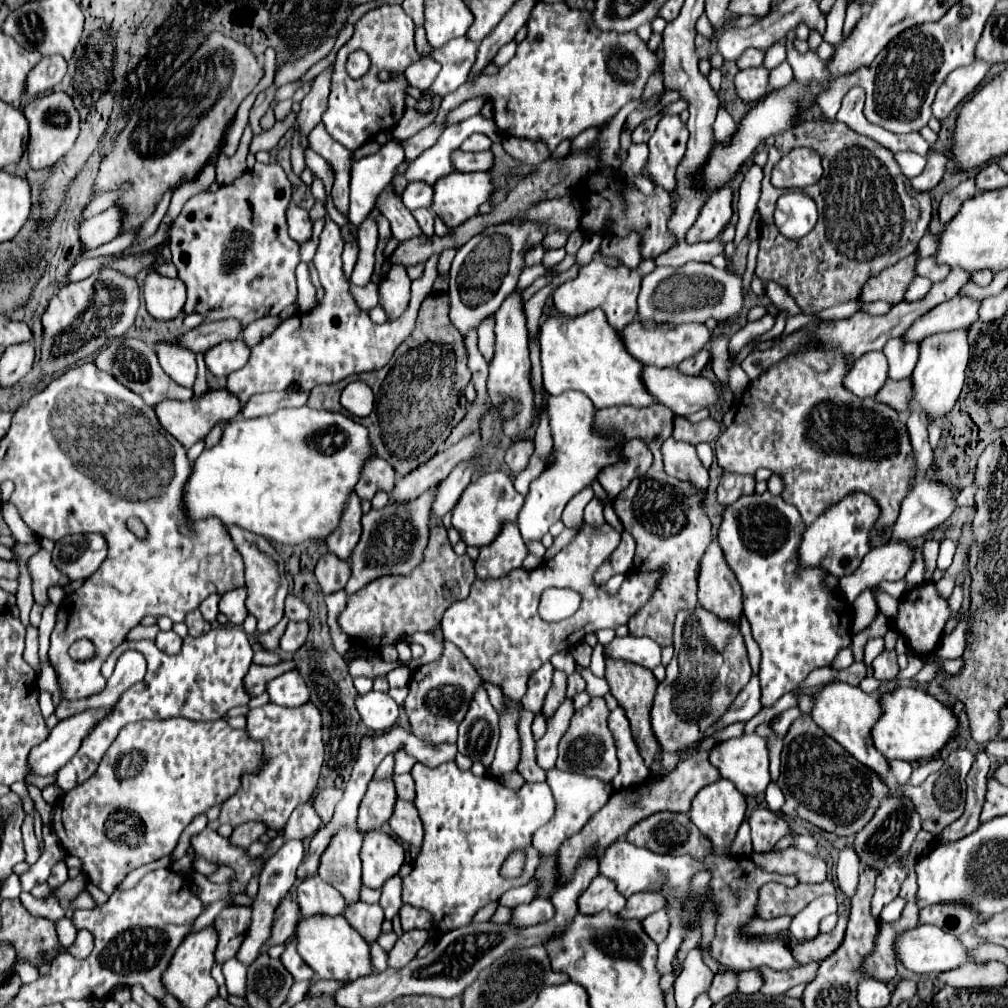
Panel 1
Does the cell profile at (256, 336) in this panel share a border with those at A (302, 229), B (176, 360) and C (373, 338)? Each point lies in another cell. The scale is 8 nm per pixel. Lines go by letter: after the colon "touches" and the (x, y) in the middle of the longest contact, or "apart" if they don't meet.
A: apart
B: apart
C: touches (267, 335)

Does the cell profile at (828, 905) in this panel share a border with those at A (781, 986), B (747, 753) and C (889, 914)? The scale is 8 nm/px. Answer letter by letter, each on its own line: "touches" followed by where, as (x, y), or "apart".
A: apart
B: apart
C: apart

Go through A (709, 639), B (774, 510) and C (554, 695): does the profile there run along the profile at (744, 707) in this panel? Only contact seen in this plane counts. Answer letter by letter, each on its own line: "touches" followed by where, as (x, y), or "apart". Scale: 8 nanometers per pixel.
A: touches (728, 707)
B: touches (760, 691)
C: apart

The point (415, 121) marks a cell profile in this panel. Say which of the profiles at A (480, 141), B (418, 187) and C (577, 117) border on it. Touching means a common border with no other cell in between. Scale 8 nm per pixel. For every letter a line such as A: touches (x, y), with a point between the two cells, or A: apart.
A: apart
B: apart
C: touches (427, 125)

